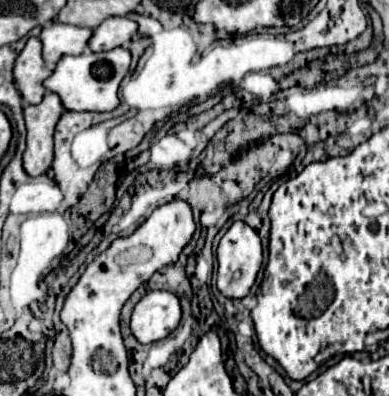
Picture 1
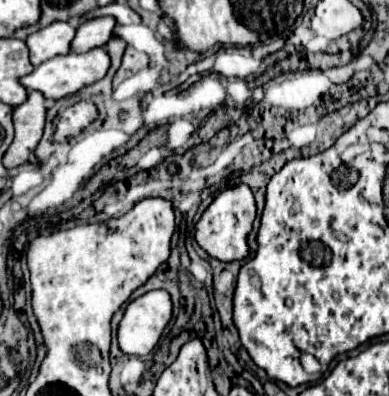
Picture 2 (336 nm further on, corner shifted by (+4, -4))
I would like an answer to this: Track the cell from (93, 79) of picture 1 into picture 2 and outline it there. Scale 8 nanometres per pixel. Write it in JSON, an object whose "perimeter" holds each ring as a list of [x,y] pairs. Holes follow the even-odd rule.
{"perimeter":[[[102,47],[90,49],[88,53],[80,53],[80,55],[70,51],[70,53],[66,53],[66,55],[56,55],[56,57],[48,59],[48,61],[44,61],[42,65],[34,67],[32,73],[20,77],[20,83],[22,83],[28,91],[34,91],[34,89],[36,89],[36,91],[40,91],[44,97],[56,101],[56,99],[62,99],[62,97],[66,97],[66,95],[72,95],[72,93],[76,93],[78,89],[82,89],[82,87],[86,87],[86,85],[102,79],[102,77],[106,75],[108,67],[110,67],[110,57],[108,57],[108,53],[106,53]]]}

